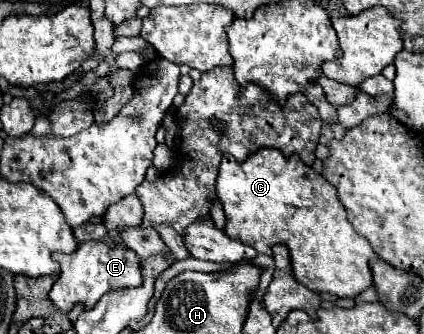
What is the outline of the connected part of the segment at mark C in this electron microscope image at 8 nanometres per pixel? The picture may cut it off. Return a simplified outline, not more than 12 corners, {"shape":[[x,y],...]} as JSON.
{"shape":[[277,148],[223,156],[225,234],[285,244],[297,282],[357,296],[377,254],[337,190]]}

